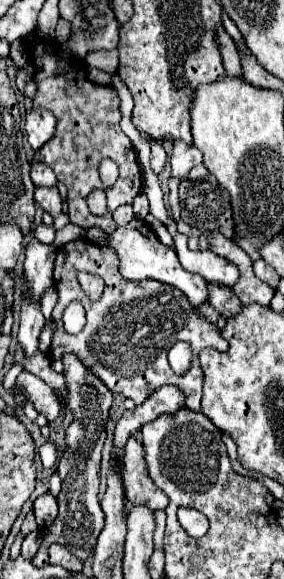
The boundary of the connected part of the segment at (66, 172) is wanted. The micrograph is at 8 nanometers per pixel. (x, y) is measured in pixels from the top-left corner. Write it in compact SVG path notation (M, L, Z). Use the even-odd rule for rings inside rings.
M32 31L26 39L26 53L34 65L34 81L38 85L36 97L32 99L34 107L42 107L54 113L58 119L54 137L34 151L34 159L46 163L68 189L68 217L70 223L90 229L98 227L104 233L114 233L116 223L112 219L112 213L116 207L124 203L132 203L138 193L142 193L142 173L138 167L136 153L132 149L130 139L120 129L120 99L112 85L98 85L86 79L86 65L80 59L64 61L58 55L58 47L54 43L46 43L40 37L36 37L36 31ZM102 159L114 159L120 167L120 177L112 187L104 187L104 183L98 177L98 165ZM94 189L106 191L106 203L108 213L94 215L88 209L86 197Z

